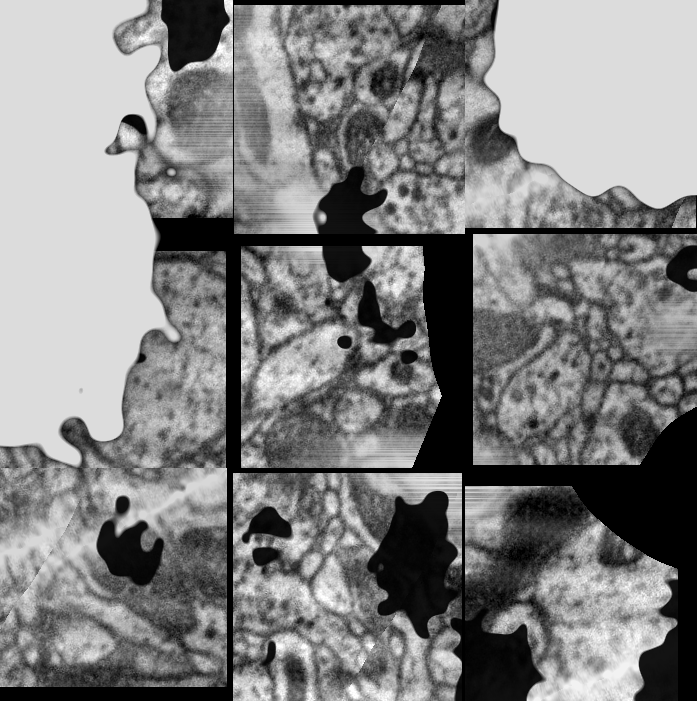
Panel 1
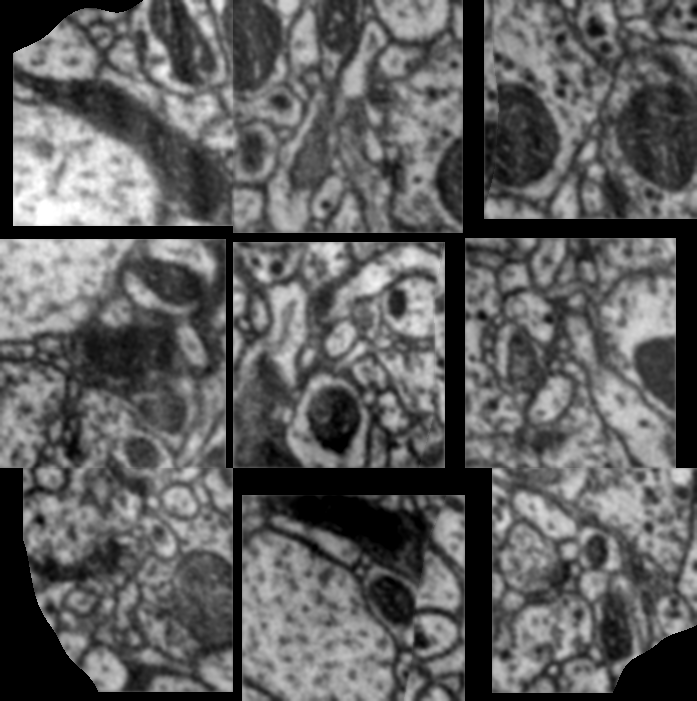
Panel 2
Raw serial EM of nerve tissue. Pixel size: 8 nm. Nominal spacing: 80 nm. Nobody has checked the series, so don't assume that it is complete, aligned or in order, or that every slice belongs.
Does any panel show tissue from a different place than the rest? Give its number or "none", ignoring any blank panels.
none

